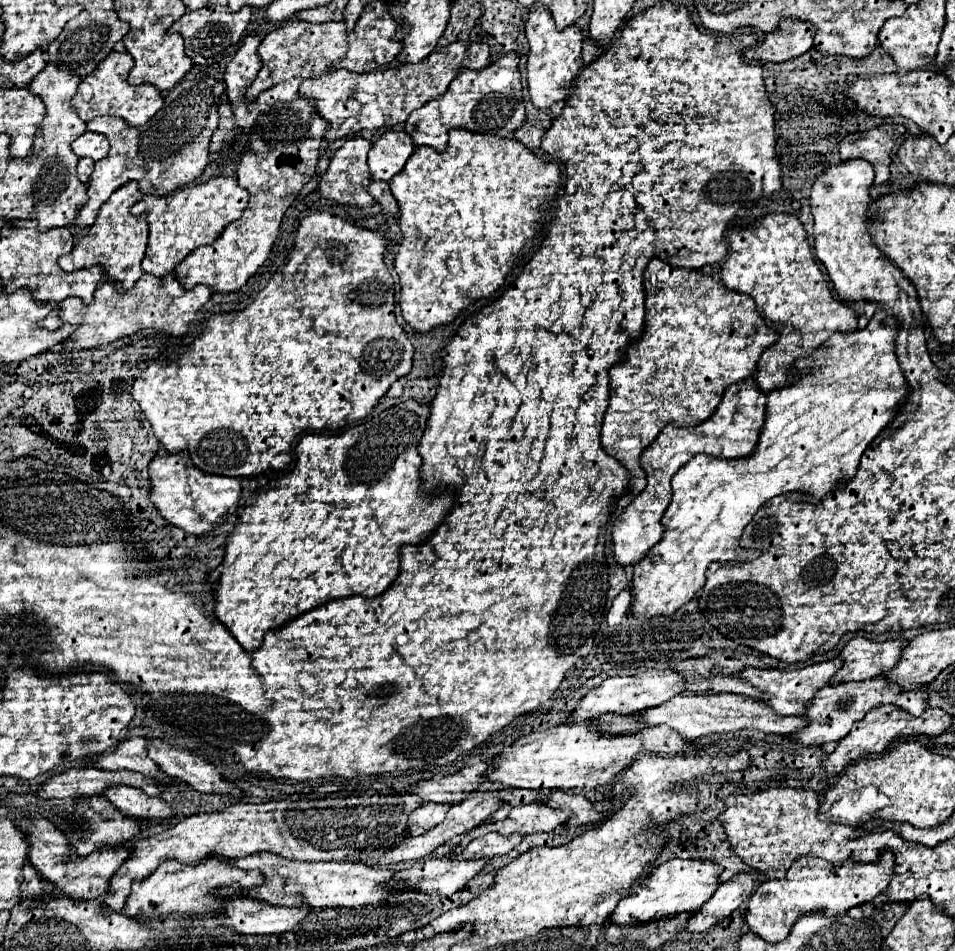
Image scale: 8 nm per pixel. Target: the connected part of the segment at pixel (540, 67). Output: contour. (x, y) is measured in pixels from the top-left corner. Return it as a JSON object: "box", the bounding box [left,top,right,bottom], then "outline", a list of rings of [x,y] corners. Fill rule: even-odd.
{"box":[526,4,582,108],"outline":[[[534,4],[530,8],[528,20],[526,20],[526,36],[530,42],[530,54],[528,54],[528,92],[530,100],[536,108],[550,108],[552,104],[564,100],[570,94],[570,88],[574,84],[574,78],[582,70],[582,30],[574,24],[564,30],[558,30],[554,26],[552,14],[546,6]]]}

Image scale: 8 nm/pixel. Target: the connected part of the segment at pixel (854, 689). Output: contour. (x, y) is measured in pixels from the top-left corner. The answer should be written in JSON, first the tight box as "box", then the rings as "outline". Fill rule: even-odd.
{"box":[790,676,928,746],"outline":[[[882,676],[862,680],[862,682],[842,682],[842,684],[834,684],[834,686],[824,686],[808,708],[806,728],[798,730],[790,738],[794,738],[800,744],[806,744],[806,746],[838,744],[850,732],[854,722],[862,720],[870,708],[878,708],[882,704],[892,704],[900,710],[906,710],[912,716],[920,716],[924,710],[928,710],[928,686],[918,686],[914,690],[902,690],[898,684],[888,682]]]}

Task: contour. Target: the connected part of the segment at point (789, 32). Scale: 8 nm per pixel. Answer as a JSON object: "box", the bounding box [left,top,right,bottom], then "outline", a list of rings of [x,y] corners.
{"box":[756,20,814,62],"outline":[[[782,20],[778,28],[766,34],[766,40],[756,48],[756,60],[786,62],[802,56],[812,48],[814,28],[806,22]]]}

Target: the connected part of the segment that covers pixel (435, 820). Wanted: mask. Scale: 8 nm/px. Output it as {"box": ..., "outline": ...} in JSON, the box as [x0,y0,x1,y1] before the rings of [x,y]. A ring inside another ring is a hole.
{"box":[408,802,450,836],"outline":[[[424,802],[420,808],[410,812],[408,816],[408,830],[412,836],[418,836],[436,824],[440,824],[450,810],[450,804],[436,804],[436,802]]]}

